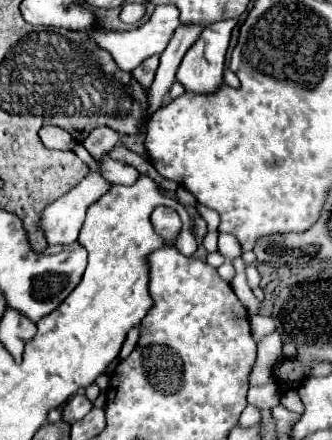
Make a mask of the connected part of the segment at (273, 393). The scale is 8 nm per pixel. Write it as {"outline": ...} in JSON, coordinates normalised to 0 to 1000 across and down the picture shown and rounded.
{"outline":[[[831,868],[798,877],[750,882],[744,911],[783,932],[813,930],[843,916],[846,891]]]}

